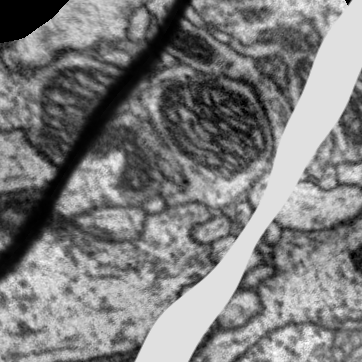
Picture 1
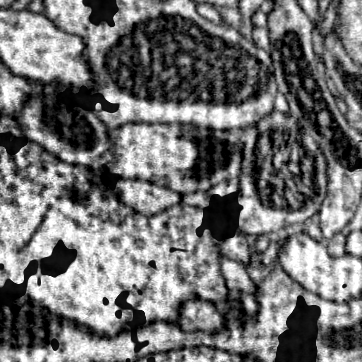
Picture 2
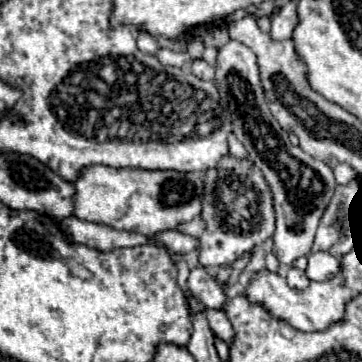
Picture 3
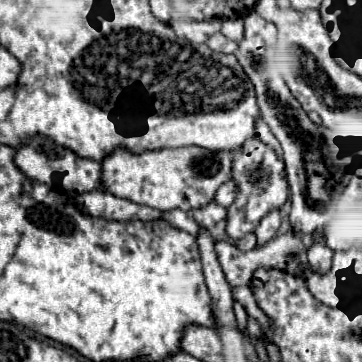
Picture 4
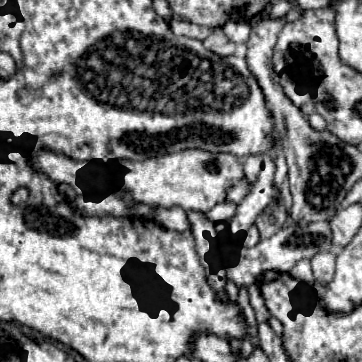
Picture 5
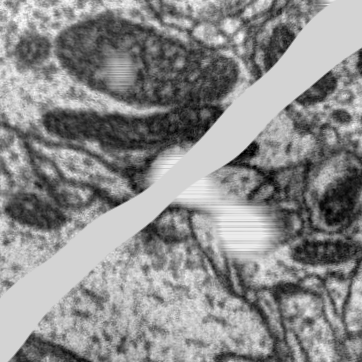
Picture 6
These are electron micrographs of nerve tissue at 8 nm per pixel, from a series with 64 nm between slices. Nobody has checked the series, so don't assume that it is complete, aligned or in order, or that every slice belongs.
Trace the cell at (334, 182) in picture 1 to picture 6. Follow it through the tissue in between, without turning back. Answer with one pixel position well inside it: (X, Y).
(339, 290)

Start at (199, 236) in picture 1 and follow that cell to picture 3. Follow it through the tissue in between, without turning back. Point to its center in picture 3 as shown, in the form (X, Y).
(213, 293)

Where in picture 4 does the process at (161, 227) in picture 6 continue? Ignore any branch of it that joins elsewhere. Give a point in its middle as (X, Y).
(181, 220)

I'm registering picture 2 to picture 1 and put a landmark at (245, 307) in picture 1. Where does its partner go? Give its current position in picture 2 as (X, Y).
(198, 314)

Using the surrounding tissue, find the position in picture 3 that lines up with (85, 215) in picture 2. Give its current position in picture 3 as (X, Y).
(41, 260)

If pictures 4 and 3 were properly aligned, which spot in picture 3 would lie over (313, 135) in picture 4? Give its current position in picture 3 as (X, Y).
(295, 163)

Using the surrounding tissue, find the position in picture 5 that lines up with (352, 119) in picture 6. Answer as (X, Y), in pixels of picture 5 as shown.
(342, 109)

